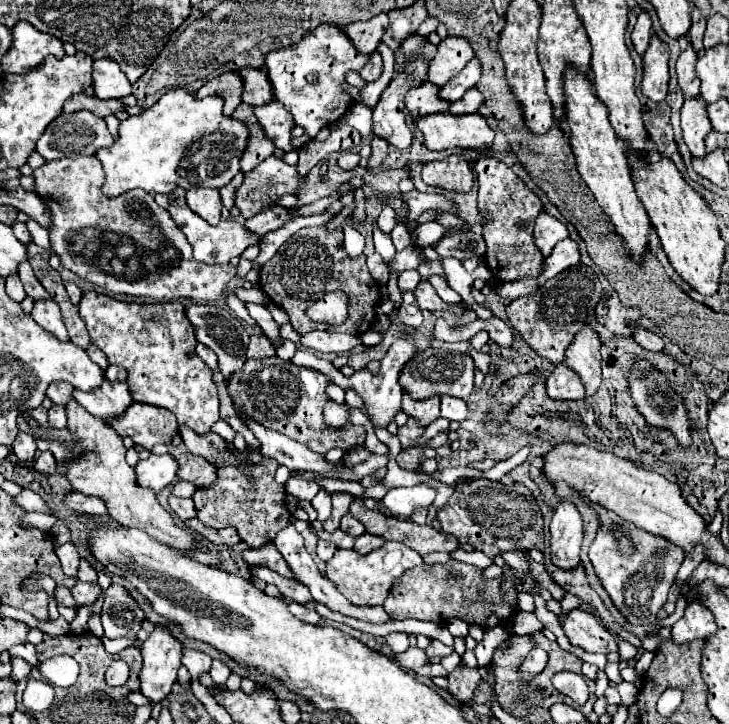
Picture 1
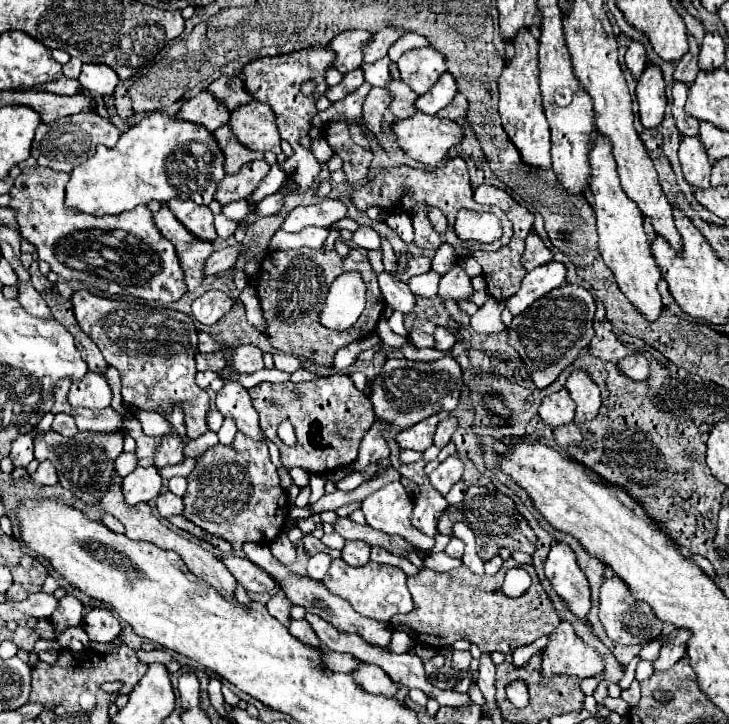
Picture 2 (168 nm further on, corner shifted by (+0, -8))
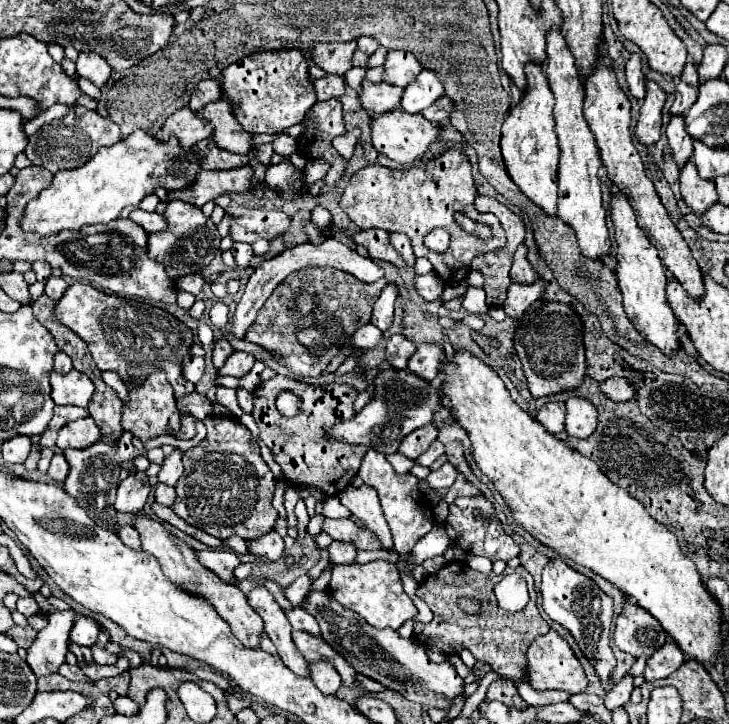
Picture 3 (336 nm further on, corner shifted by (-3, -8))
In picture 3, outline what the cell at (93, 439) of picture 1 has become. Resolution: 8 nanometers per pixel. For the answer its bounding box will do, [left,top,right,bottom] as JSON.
[134,514,264,650]

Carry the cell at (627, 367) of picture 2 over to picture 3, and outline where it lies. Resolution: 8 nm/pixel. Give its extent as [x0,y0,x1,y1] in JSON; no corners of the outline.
[600,378,634,402]

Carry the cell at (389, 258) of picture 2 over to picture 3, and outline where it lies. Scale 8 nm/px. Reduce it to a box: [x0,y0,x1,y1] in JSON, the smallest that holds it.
[370,284,398,332]

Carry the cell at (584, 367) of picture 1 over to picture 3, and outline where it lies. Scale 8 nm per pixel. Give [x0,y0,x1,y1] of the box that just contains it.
[566,398,598,438]

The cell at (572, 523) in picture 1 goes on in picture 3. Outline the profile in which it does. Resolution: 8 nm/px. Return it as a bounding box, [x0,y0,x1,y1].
[542,560,616,692]

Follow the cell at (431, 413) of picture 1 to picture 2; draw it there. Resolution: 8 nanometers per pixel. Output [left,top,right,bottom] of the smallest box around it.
[397,416,439,452]

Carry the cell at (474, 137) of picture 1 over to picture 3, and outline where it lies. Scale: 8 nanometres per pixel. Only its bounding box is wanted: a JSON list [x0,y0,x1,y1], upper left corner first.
[370,108,440,164]

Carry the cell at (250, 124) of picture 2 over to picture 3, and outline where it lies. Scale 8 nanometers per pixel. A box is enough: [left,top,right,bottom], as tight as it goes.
[198,100,252,154]

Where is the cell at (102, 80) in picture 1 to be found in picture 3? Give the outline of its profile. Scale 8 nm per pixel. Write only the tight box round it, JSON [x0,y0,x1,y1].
[76,52,112,88]

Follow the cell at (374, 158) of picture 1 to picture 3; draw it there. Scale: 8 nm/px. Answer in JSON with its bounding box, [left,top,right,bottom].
[298,98,346,186]

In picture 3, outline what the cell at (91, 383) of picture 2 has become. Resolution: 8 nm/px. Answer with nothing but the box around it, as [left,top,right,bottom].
[50,370,94,408]

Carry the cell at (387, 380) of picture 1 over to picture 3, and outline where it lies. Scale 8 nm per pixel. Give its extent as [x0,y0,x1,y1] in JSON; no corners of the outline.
[358,450,434,556]

